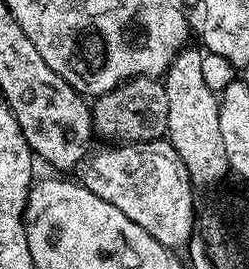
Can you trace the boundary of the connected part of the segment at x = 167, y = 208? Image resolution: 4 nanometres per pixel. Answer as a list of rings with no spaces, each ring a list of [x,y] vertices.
[[[167,138],[151,139],[148,143],[122,143],[119,145],[104,145],[101,151],[96,151],[84,163],[82,182],[90,193],[102,197],[114,209],[126,213],[134,225],[142,225],[154,241],[167,247],[169,252],[176,253],[179,247],[184,247],[192,239],[192,233],[197,230],[198,199],[192,196],[194,184],[186,165],[182,165],[182,157],[178,157],[178,149],[168,143]]]

